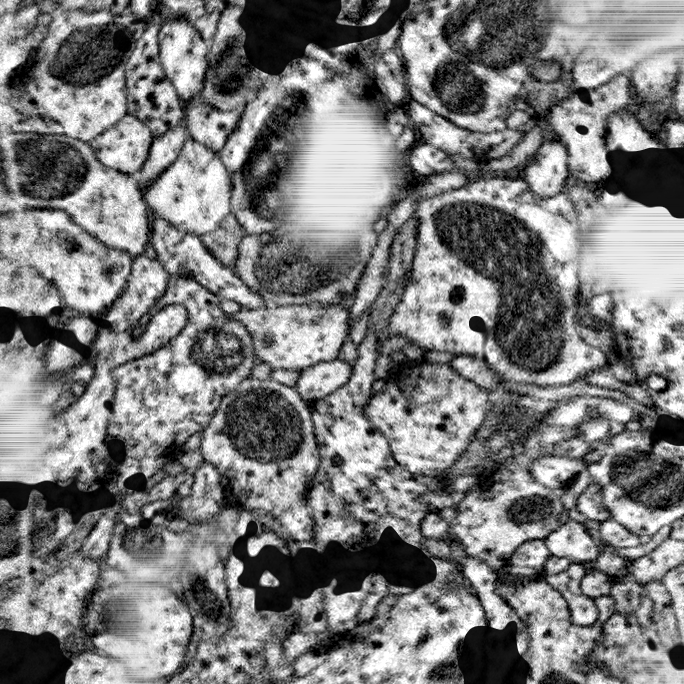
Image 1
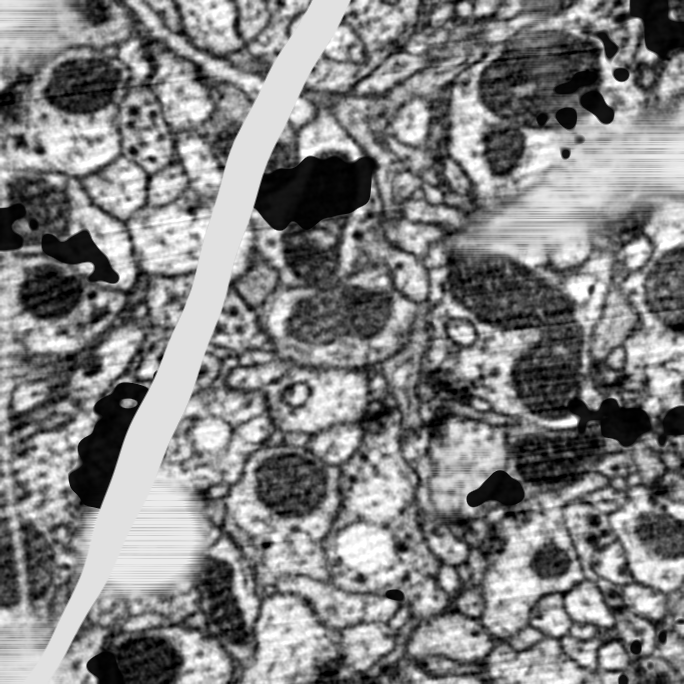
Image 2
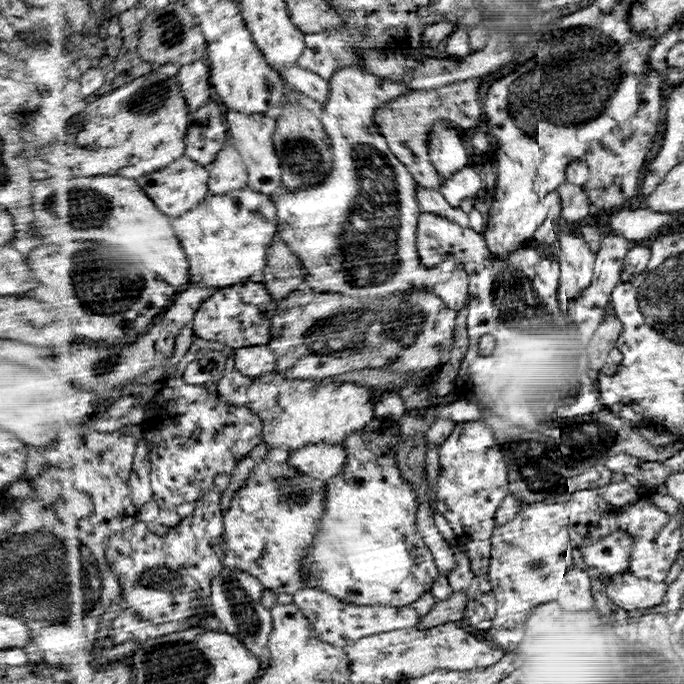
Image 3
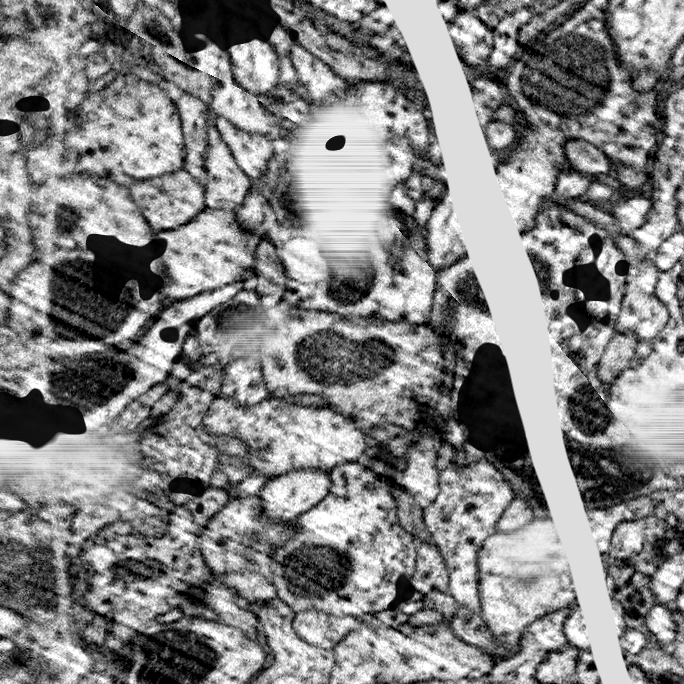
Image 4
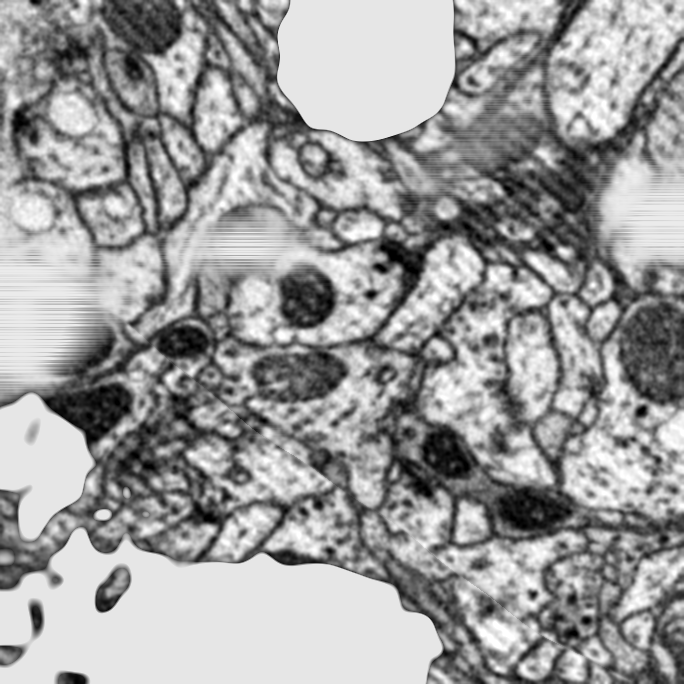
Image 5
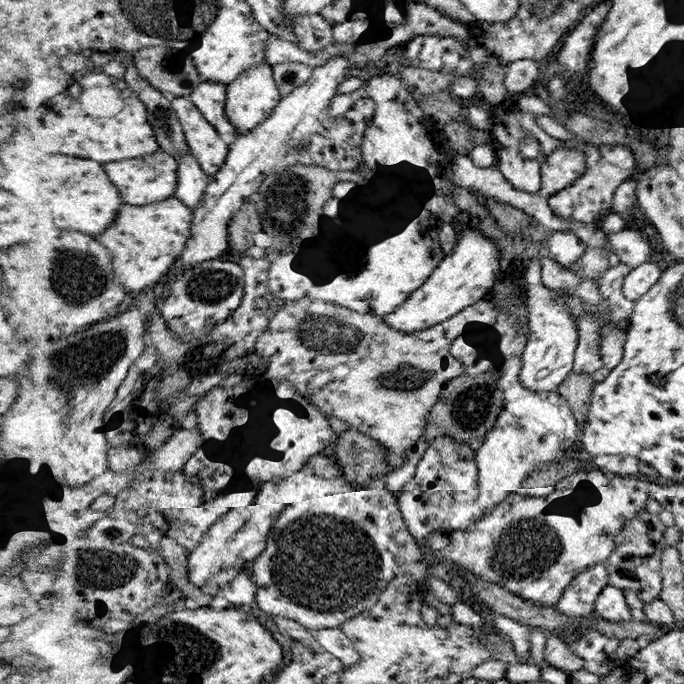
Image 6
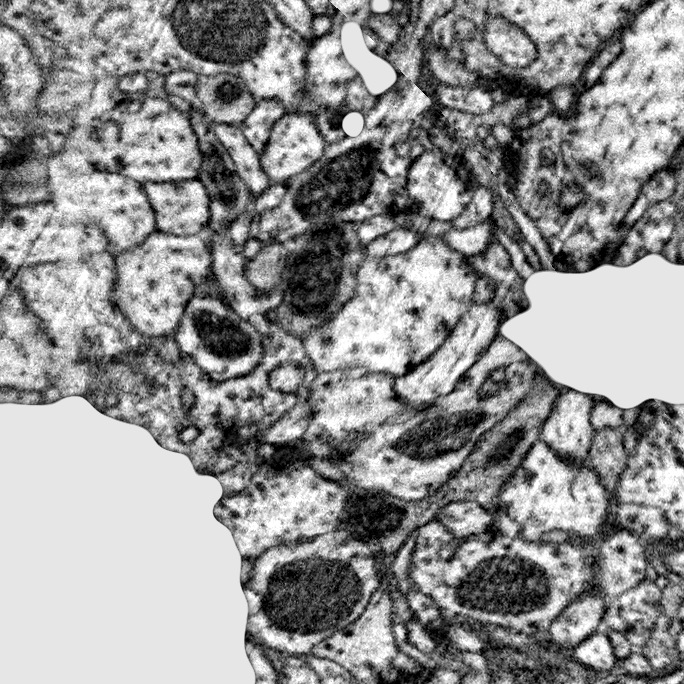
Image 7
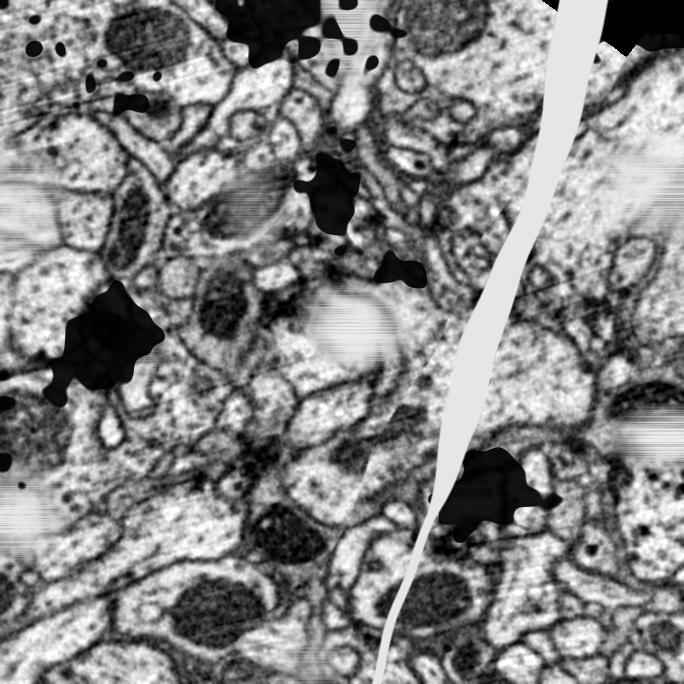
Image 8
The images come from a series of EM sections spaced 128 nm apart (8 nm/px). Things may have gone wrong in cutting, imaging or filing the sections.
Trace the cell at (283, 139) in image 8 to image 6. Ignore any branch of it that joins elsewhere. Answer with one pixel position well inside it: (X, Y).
(313, 33)

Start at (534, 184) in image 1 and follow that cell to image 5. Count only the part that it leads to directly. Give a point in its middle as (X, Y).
(533, 364)

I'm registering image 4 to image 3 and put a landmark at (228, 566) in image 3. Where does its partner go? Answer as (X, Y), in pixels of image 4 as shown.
(227, 565)

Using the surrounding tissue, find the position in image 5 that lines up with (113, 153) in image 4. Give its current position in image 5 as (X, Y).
(62, 164)

